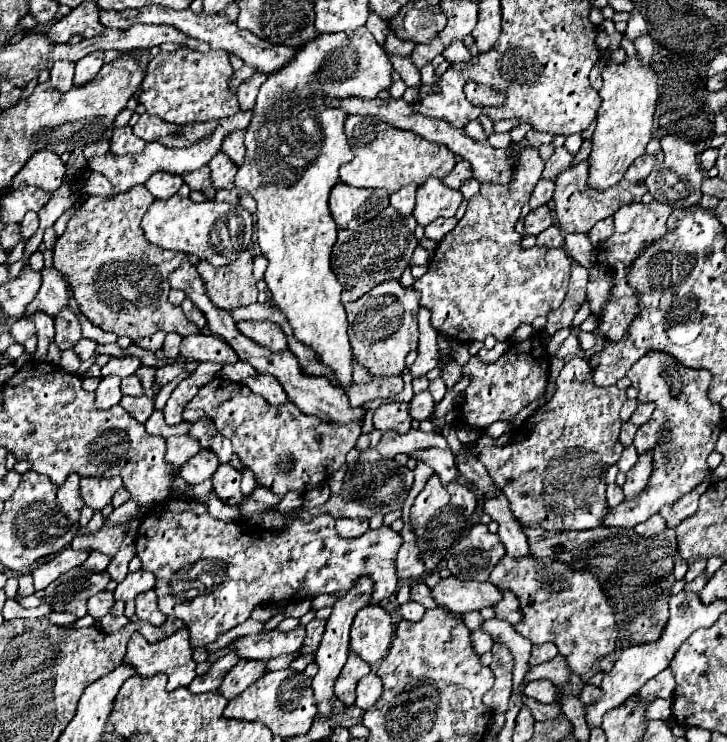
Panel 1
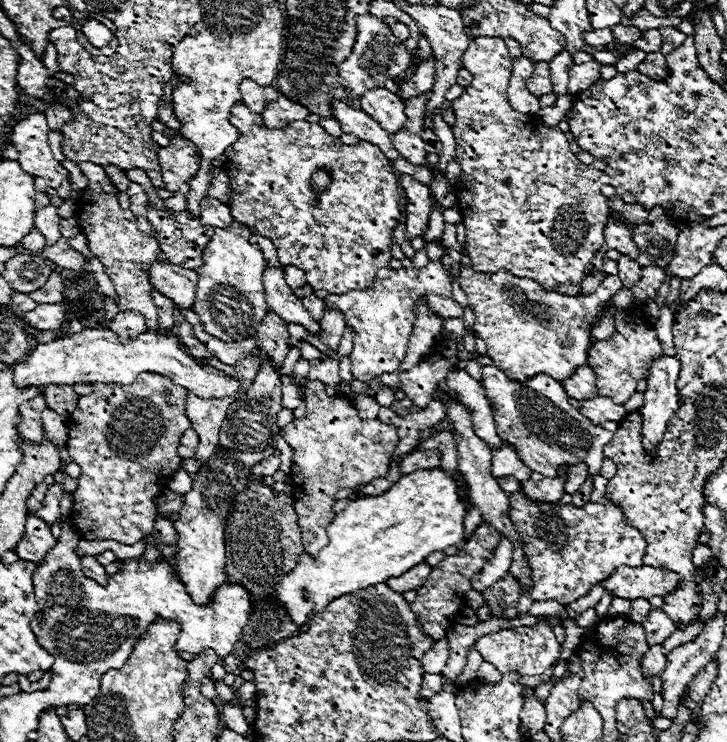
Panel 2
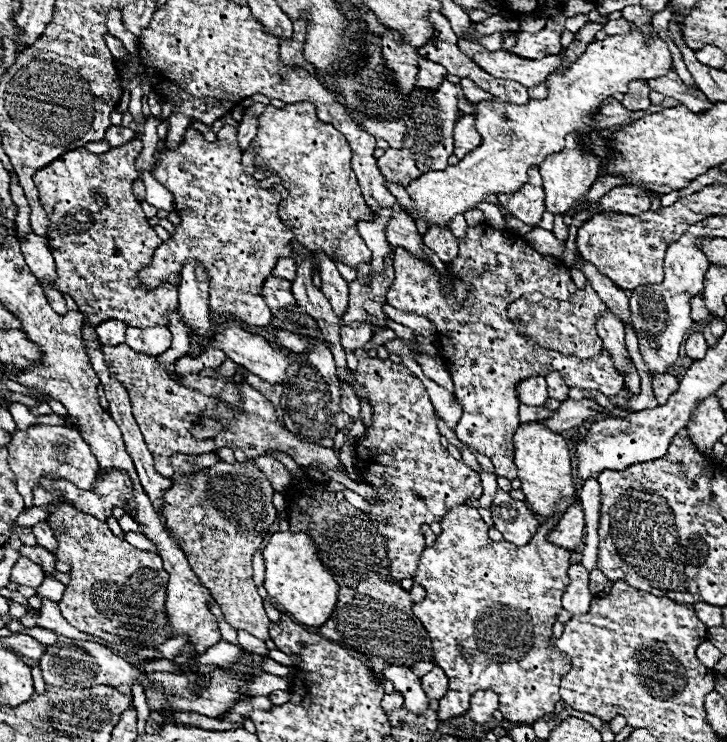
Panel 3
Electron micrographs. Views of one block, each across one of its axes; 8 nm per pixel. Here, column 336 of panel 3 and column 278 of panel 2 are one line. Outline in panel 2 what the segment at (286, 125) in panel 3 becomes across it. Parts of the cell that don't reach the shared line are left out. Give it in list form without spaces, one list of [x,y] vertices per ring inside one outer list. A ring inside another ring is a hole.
[[[242,102],[232,108],[232,124],[238,130],[238,140],[224,152],[224,156],[228,158],[226,172],[232,180],[230,212],[234,220],[250,226],[256,234],[270,238],[280,264],[292,264],[304,270],[306,282],[314,290],[344,294],[348,290],[370,288],[376,272],[388,268],[392,260],[392,232],[402,218],[398,180],[392,162],[374,144],[362,140],[354,146],[342,144],[340,138],[330,136],[320,124],[306,120],[292,122],[286,130],[268,130],[262,124],[262,116],[250,112]],[[318,168],[330,170],[332,184],[316,200],[310,190],[310,176]]]

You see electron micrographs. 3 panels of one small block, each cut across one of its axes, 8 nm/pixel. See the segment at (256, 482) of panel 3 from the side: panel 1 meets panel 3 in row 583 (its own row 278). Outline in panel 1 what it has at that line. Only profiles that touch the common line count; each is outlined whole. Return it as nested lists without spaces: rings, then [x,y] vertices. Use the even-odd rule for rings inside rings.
[[[242,250],[234,262],[220,268],[212,266],[208,260],[200,260],[196,270],[214,306],[234,310],[256,302],[258,290],[252,276],[252,254],[248,250]]]

